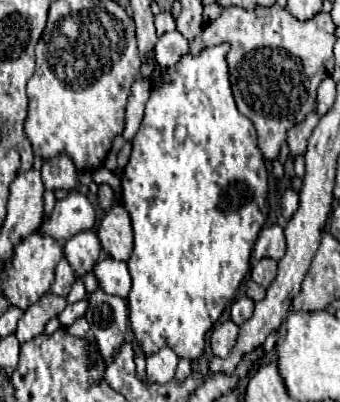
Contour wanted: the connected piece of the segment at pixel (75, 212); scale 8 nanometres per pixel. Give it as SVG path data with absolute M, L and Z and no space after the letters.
M78 191L68 193L62 201L56 201L50 217L44 217L38 233L50 235L58 241L66 241L68 237L88 231L94 227L96 215L92 203Z

